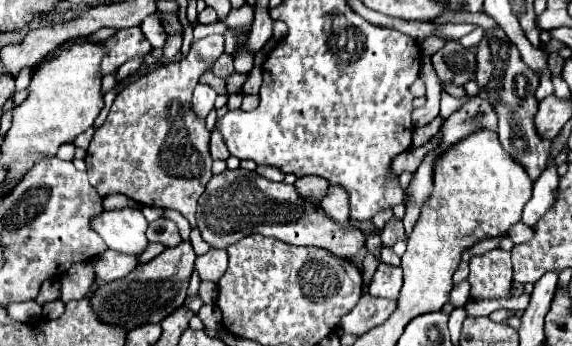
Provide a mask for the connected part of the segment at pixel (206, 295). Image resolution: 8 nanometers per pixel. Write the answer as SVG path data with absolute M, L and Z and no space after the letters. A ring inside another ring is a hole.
M201 281L201 285L199 285L199 297L201 297L201 301L203 303L213 303L215 295L217 295L217 285L211 283L211 281Z

